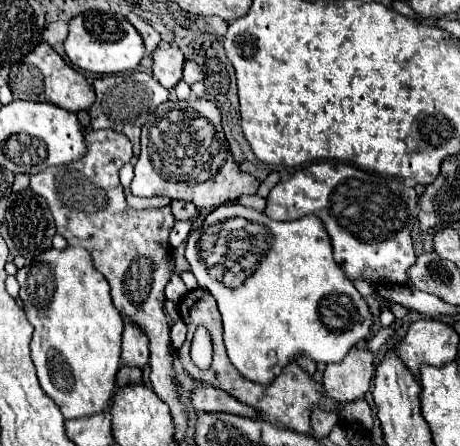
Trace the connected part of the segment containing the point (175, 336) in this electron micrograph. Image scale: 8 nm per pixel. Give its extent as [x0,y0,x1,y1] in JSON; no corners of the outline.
[171,319,187,349]

